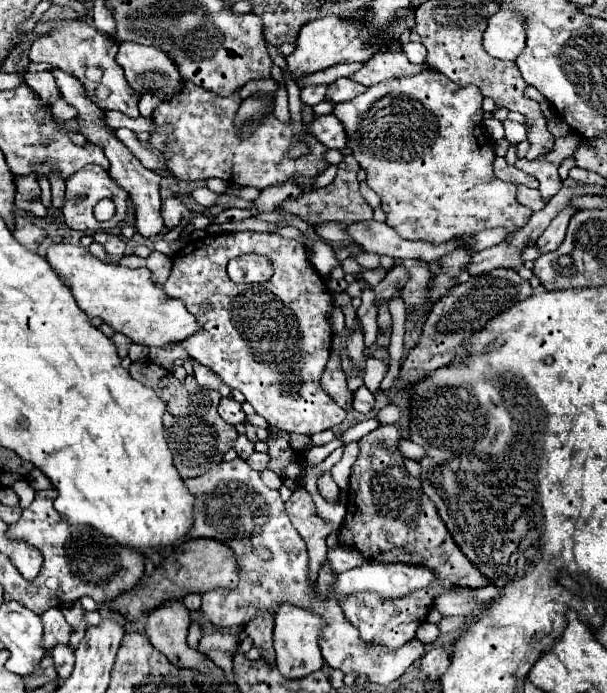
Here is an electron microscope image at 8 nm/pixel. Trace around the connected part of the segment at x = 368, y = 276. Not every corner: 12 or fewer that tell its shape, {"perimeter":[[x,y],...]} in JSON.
{"perimeter":[[383,266],[365,270],[361,276],[369,286],[375,286],[385,278]]}

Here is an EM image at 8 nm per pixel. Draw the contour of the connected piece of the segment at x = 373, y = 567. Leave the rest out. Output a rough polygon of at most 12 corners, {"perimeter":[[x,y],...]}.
{"perimeter":[[361,564],[339,574],[335,596],[399,598],[427,588],[433,572],[405,564]]}

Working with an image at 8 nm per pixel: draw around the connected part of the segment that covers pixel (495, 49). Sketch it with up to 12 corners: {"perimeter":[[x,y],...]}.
{"perimeter":[[499,10],[483,36],[487,54],[515,60],[525,28],[515,12]]}

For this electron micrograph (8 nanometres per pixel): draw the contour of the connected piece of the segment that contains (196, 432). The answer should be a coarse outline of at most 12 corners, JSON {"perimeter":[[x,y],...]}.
{"perimeter":[[151,362],[129,374],[167,404],[163,432],[181,478],[223,462],[237,430],[221,394]]}

